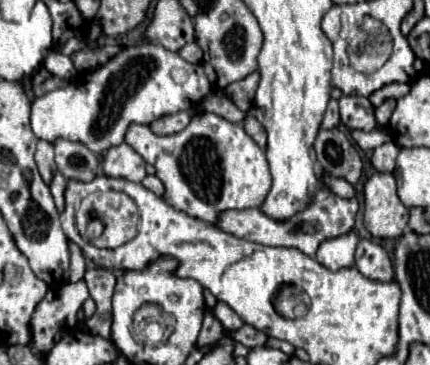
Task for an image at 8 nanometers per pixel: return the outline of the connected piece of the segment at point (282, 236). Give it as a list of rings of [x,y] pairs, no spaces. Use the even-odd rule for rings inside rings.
[[[320,189],[314,195],[314,201],[304,211],[296,213],[288,221],[274,221],[268,215],[264,215],[260,209],[244,209],[244,211],[222,211],[216,225],[222,231],[232,233],[242,239],[248,239],[252,243],[272,245],[272,247],[294,247],[294,249],[300,249],[302,253],[314,257],[316,249],[320,247],[322,241],[344,235],[354,227],[358,210],[359,204],[355,197],[342,199],[342,197],[334,195],[332,191]]]

